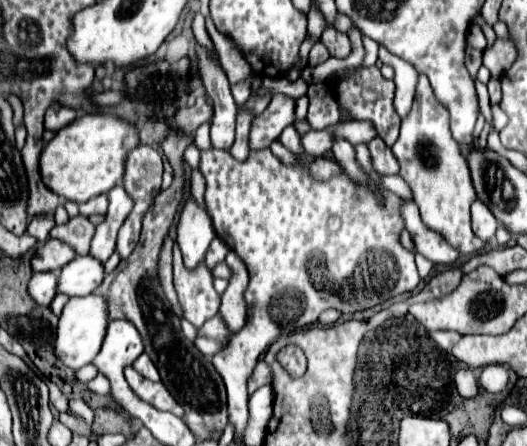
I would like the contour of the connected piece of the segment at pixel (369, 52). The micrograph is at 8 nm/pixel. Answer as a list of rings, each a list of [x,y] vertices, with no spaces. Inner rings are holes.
[[[364,37],[364,47],[366,47],[366,57],[364,57],[362,67],[372,67],[376,63],[376,59],[378,59],[378,43]]]

